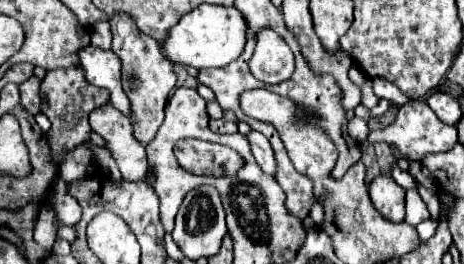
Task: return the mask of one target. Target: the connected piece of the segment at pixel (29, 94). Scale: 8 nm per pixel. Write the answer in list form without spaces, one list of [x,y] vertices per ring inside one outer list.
[[[32,76],[26,82],[20,84],[20,106],[30,112],[30,114],[38,114],[40,106],[42,106],[42,96],[40,96],[40,78]]]

